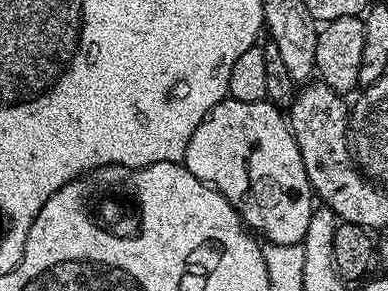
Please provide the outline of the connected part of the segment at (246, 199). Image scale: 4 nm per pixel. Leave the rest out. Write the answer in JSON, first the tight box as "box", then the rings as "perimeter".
{"box":[184,97,316,245],"perimeter":[[[227,97],[217,103],[208,117],[196,125],[196,133],[192,133],[192,141],[188,141],[184,166],[192,173],[192,177],[215,187],[234,206],[247,228],[263,240],[290,245],[301,243],[308,233],[308,221],[316,206],[312,188],[287,116],[283,112],[281,115],[270,101],[253,103]]]}

